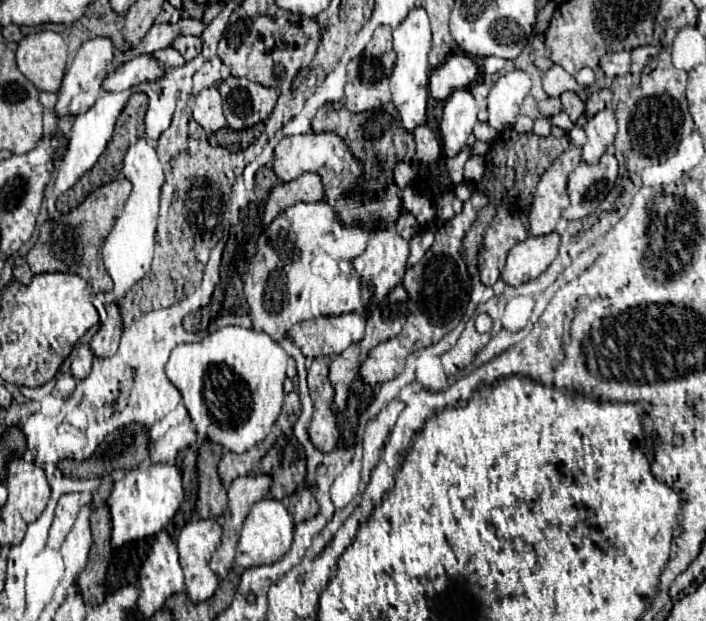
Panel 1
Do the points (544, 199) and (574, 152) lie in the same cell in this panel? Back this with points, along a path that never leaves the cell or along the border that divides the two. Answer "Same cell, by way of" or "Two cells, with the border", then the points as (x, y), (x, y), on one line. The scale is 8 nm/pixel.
Same cell, by way of (550, 188), (562, 172), (566, 160)

